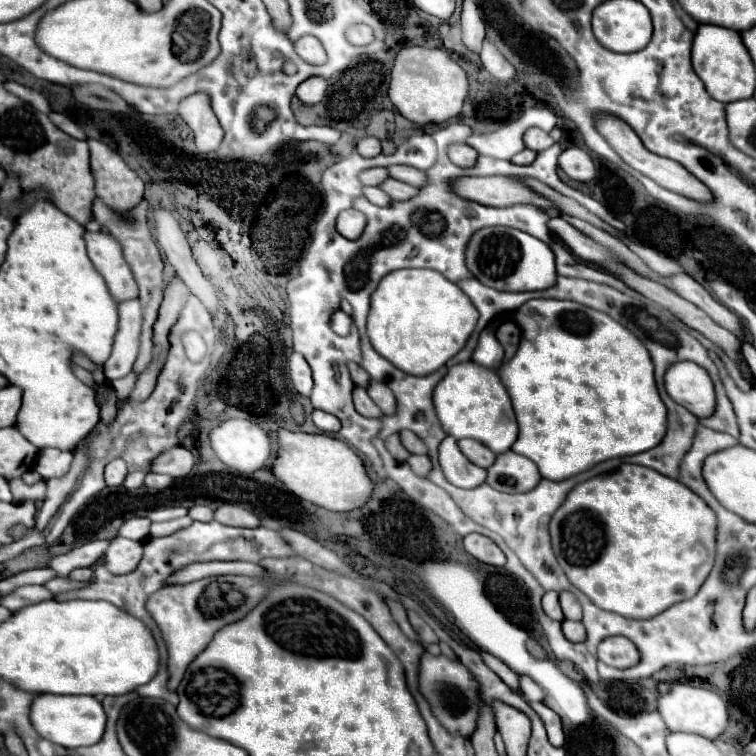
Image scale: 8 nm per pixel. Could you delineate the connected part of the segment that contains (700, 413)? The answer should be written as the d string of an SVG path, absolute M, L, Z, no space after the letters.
M691 361L671 365L665 373L665 387L673 401L695 413L699 419L715 411L715 387L709 373Z

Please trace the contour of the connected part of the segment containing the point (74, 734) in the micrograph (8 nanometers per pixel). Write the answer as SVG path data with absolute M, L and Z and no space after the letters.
M45 693L45 695L39 695L31 705L31 721L41 737L45 737L57 745L73 749L73 747L95 745L105 733L107 715L105 715L101 701L97 701L97 697L91 697L91 695L47 695Z

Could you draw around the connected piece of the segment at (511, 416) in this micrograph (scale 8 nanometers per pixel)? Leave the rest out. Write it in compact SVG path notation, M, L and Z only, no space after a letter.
M473 361L453 365L435 387L433 403L447 435L453 435L457 439L477 439L493 453L505 453L517 441L515 413L509 393L497 375L497 369L489 369Z

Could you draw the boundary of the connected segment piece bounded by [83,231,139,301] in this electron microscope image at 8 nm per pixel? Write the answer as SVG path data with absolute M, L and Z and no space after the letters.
M85 231L83 237L89 249L87 253L97 271L103 275L111 295L117 301L135 299L139 295L139 287L135 285L131 267L123 257L121 245L115 243L115 237L103 231Z

